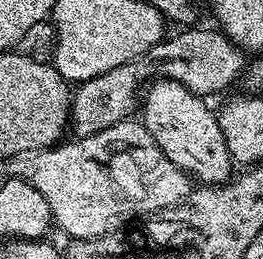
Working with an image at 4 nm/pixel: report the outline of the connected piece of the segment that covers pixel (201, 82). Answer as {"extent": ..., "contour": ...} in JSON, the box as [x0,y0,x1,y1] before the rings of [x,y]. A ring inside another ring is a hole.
{"extent":[69,28,247,138],"contour":[[[182,28],[177,31],[181,33],[174,37],[166,36],[155,43],[151,51],[139,55],[131,63],[123,63],[123,67],[115,67],[103,75],[95,75],[80,82],[72,90],[69,103],[69,125],[72,132],[74,129],[78,138],[90,137],[99,131],[107,131],[107,127],[115,123],[132,118],[133,108],[138,108],[143,86],[154,79],[174,81],[187,91],[206,99],[212,98],[212,93],[223,92],[237,76],[242,76],[247,65],[246,54],[220,28],[201,28]]]}

